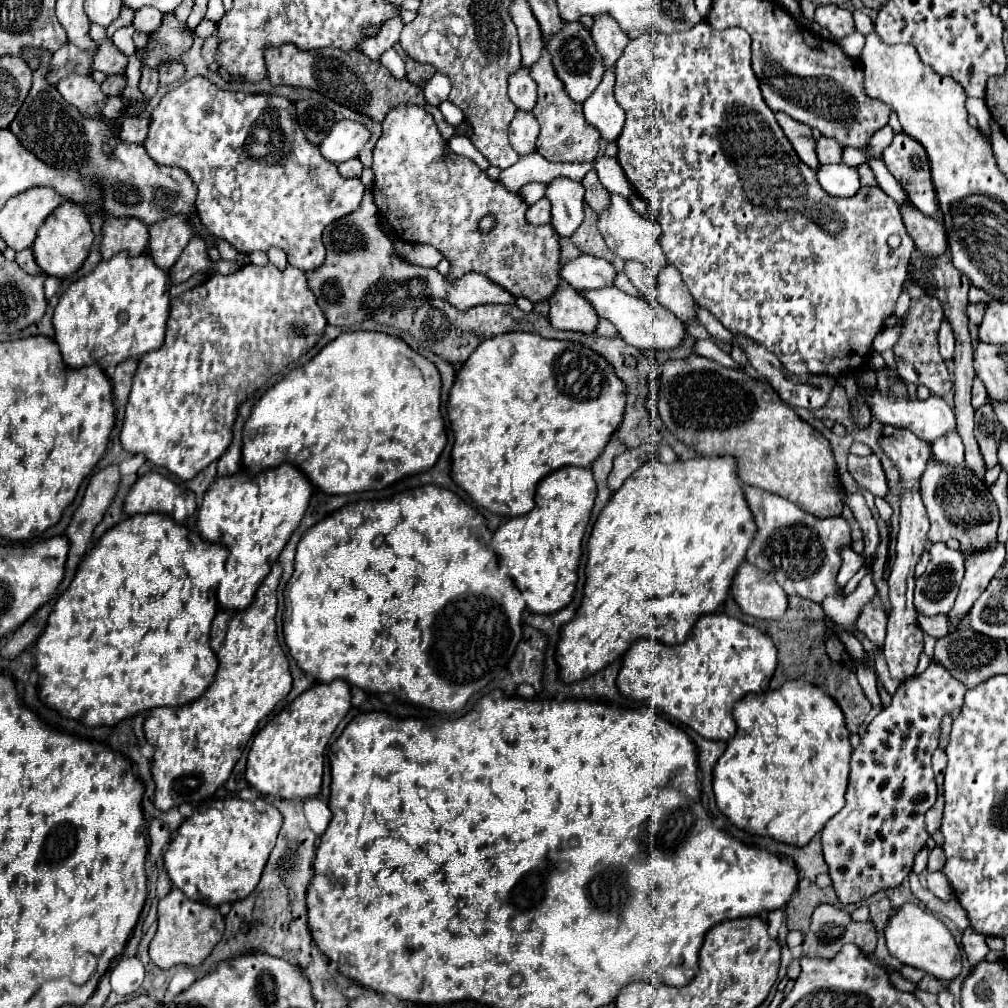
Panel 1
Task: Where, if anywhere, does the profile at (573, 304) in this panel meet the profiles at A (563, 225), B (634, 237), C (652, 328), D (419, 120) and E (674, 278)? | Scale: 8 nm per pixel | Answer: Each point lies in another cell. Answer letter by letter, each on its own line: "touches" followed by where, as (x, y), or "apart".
A: apart
B: apart
C: touches (590, 304)
D: touches (554, 290)
E: apart

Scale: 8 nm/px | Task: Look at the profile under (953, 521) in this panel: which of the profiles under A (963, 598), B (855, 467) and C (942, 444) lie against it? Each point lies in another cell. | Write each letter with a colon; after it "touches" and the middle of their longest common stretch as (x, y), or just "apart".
A: touches (981, 550)
B: apart
C: touches (949, 468)

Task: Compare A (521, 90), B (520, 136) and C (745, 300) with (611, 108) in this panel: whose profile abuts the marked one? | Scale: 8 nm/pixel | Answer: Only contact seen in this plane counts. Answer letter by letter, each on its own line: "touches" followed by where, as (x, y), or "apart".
A: apart
B: apart
C: touches (618, 104)

